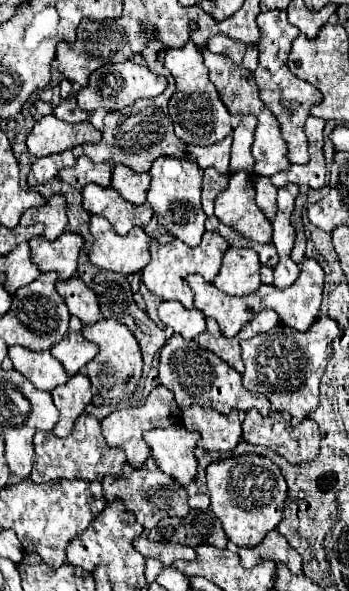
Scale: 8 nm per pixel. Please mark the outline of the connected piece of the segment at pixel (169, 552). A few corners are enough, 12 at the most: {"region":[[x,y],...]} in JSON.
{"region":[[147,536],[135,540],[145,558],[169,566],[175,560],[193,560],[191,546],[149,542]]}

